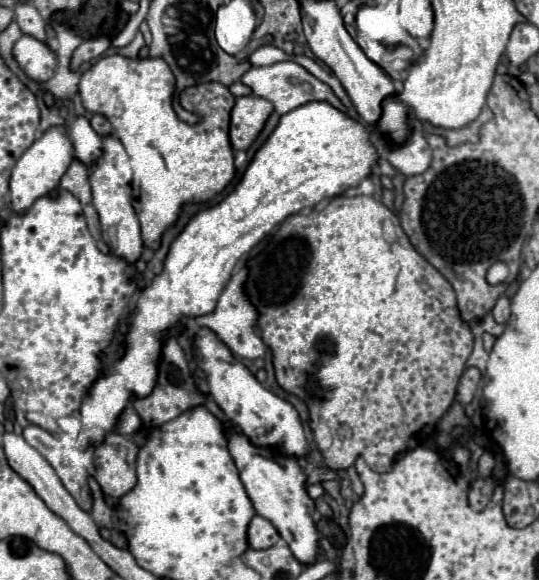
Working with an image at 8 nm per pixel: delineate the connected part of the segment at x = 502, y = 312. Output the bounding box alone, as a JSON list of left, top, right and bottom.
[491,296,509,324]

